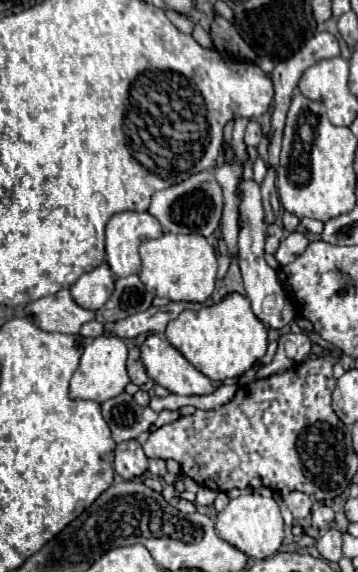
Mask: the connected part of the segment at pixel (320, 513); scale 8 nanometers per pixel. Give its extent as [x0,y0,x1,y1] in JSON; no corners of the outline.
[313,505,333,531]

